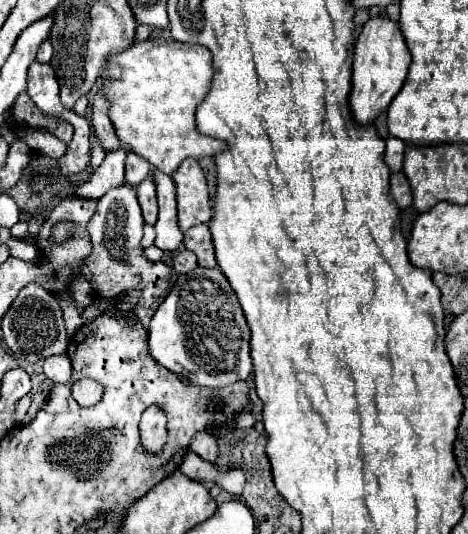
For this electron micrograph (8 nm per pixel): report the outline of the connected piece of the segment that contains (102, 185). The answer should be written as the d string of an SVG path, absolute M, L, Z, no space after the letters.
M121 146L113 152L107 152L103 164L91 174L89 182L85 182L77 188L75 194L101 198L109 188L125 184L125 156L127 156L125 146Z

